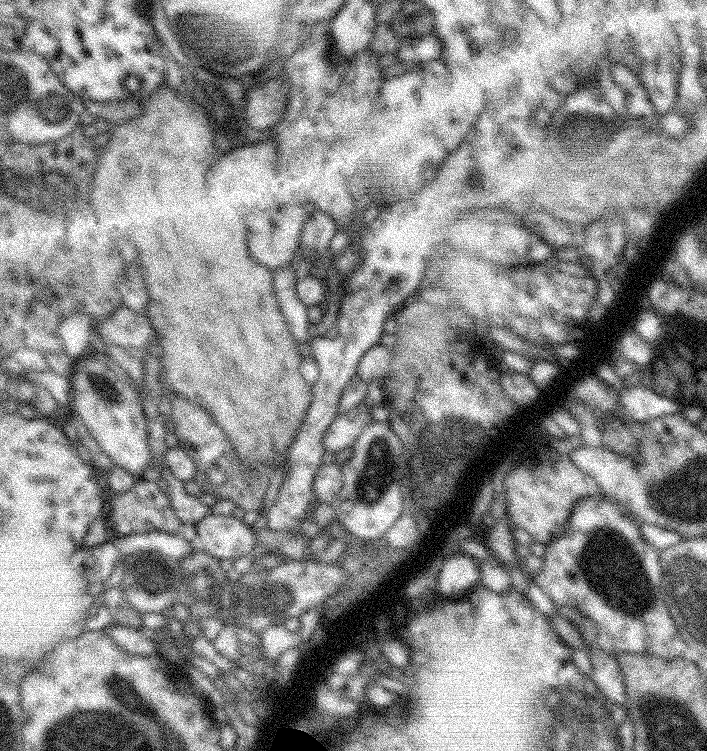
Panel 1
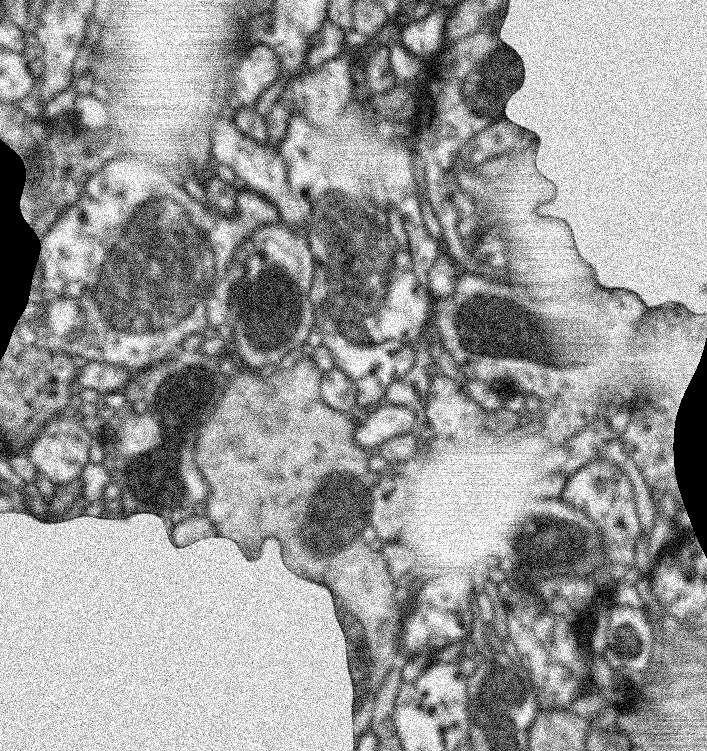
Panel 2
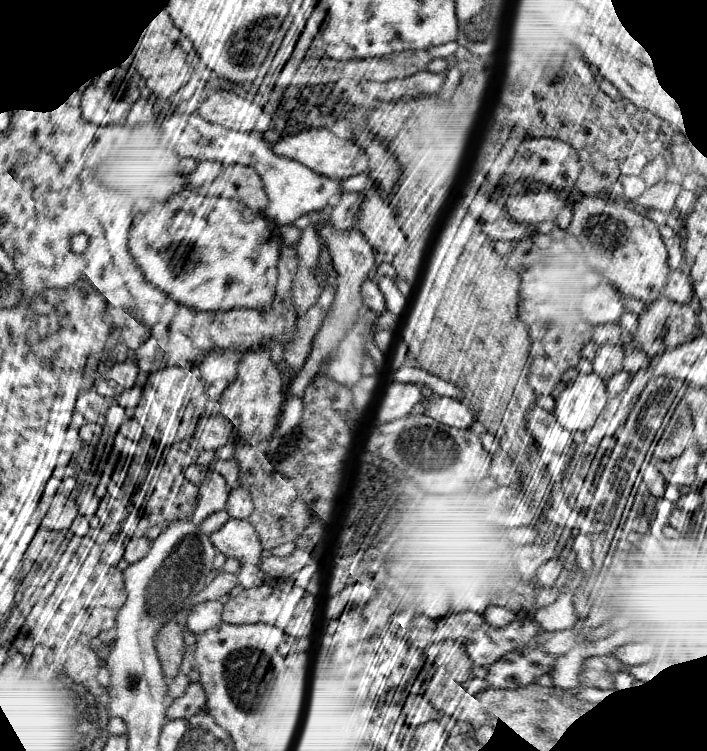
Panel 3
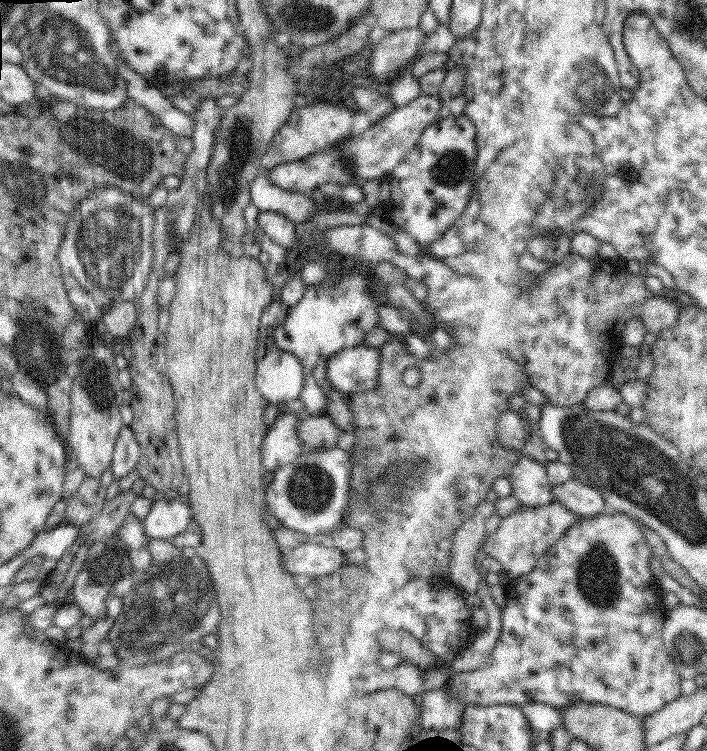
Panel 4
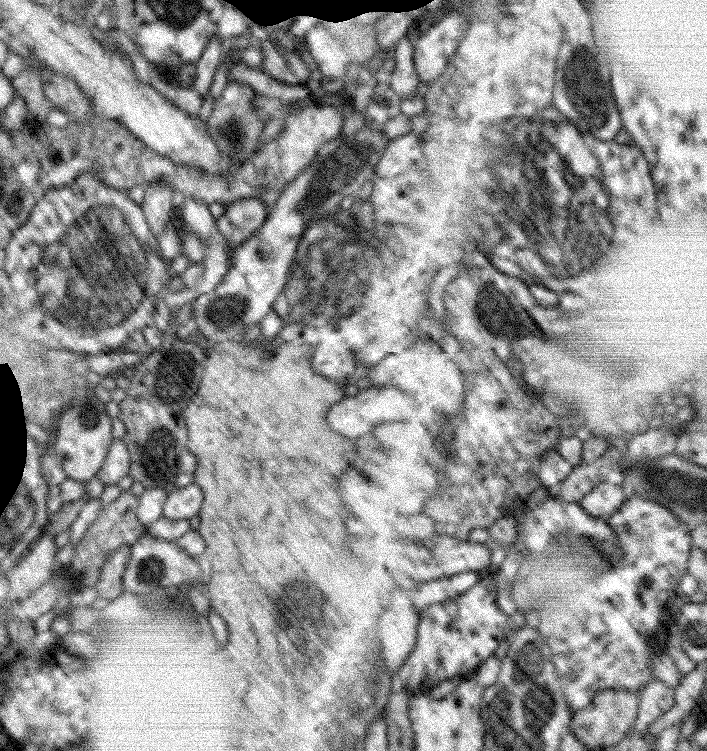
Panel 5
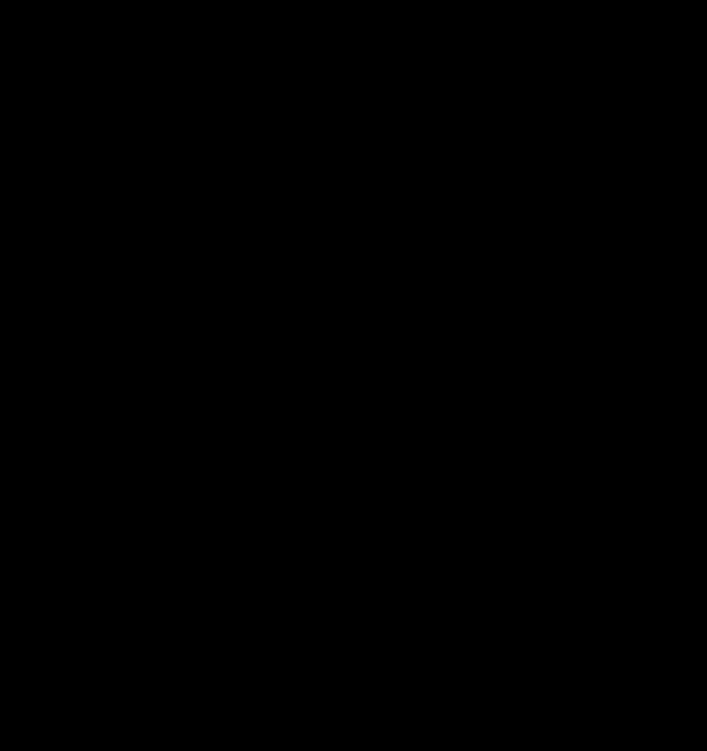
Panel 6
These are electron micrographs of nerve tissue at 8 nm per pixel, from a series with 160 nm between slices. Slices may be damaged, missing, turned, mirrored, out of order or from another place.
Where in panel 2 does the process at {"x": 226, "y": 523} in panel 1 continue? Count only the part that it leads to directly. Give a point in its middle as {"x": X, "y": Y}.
{"x": 196, "y": 534}

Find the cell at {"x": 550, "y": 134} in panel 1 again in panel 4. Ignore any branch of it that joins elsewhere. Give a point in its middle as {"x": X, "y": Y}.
{"x": 593, "y": 85}

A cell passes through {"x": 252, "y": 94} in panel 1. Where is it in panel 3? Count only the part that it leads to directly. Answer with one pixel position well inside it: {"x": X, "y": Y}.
{"x": 223, "y": 109}

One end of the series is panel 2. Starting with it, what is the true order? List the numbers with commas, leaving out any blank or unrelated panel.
2, 5, 4, 3, 1

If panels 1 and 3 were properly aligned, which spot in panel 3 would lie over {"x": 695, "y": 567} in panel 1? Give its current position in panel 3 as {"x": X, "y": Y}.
{"x": 186, "y": 731}

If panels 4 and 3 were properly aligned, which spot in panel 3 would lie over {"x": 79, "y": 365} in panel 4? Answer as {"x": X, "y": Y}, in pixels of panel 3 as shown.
{"x": 629, "y": 215}

